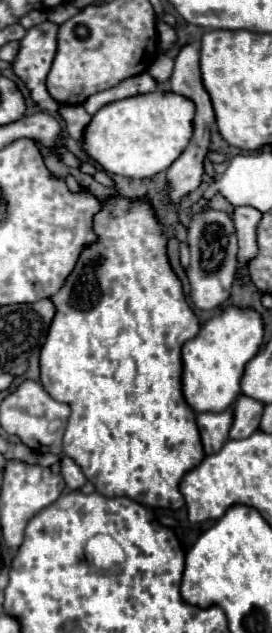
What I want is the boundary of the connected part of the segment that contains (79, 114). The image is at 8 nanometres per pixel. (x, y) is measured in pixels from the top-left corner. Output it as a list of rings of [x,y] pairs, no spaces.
[[[82,104],[78,106],[60,106],[58,114],[64,118],[66,122],[66,130],[74,140],[82,138],[82,128],[90,122],[90,114],[84,110]]]

